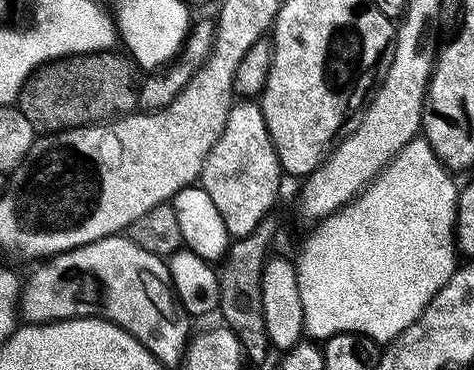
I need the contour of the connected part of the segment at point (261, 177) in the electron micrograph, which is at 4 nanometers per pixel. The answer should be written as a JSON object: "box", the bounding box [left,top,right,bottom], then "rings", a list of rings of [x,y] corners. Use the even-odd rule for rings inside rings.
{"box":[201,99,279,238],"rings":[[[247,99],[232,104],[225,131],[221,131],[221,139],[213,143],[201,178],[201,186],[221,211],[232,238],[249,235],[257,223],[274,210],[271,208],[279,197],[279,177],[279,160],[265,127],[262,108]]]}

